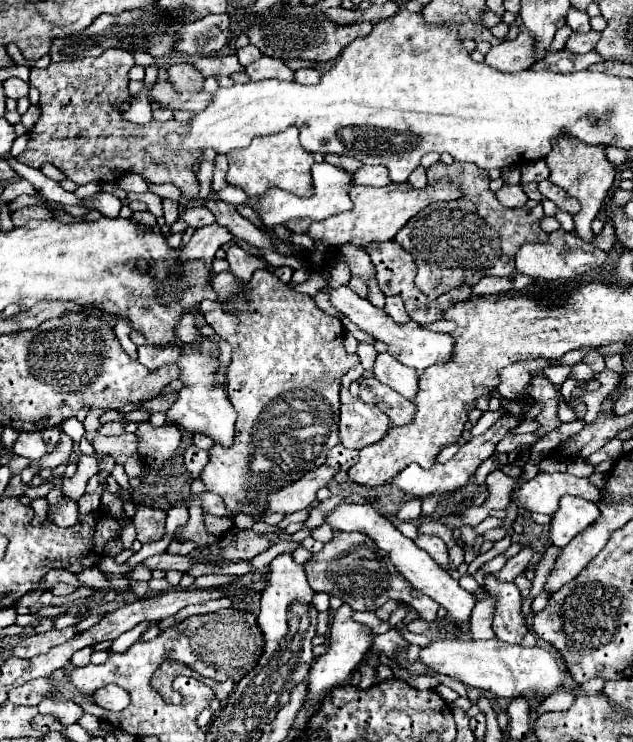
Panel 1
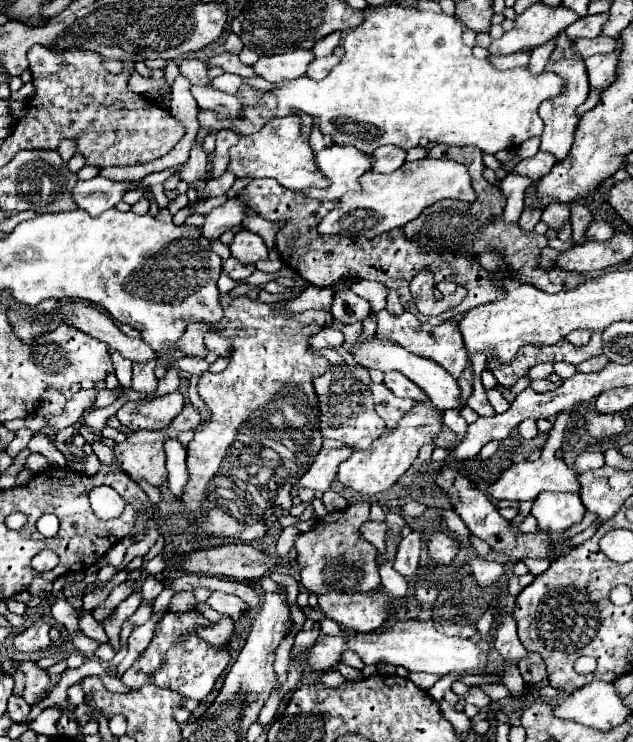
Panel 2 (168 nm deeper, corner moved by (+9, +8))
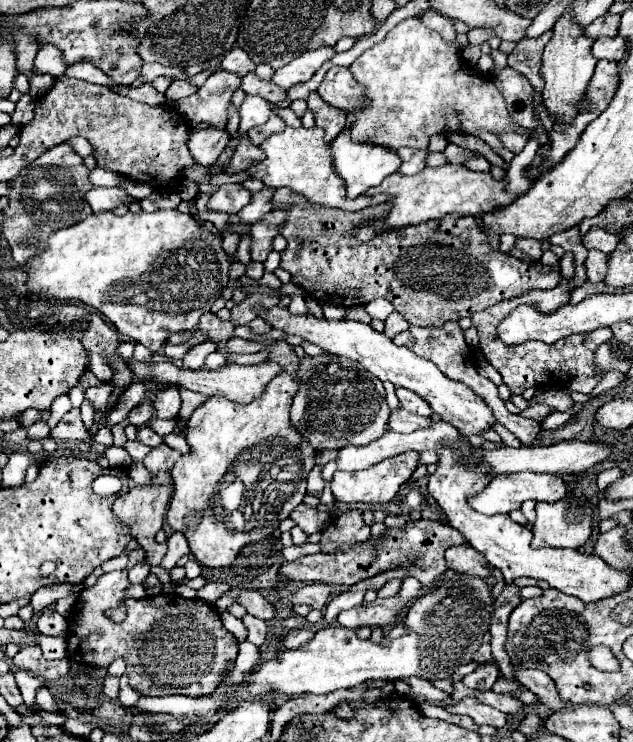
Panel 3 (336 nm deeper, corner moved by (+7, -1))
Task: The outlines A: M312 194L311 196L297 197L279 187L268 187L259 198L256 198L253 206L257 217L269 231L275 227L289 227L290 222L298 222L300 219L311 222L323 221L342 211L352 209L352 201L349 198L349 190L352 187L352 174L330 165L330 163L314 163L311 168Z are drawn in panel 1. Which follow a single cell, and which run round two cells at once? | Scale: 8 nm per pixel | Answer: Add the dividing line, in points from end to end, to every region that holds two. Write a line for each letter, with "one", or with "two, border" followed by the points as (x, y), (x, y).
A: one

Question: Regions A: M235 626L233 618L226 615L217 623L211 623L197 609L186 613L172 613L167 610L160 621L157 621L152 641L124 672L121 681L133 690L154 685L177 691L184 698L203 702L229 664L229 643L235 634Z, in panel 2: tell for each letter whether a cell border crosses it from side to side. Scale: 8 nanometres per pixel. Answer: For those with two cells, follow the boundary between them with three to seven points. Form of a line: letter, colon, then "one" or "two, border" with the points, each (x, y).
A: two, border (211, 623), (199, 627), (195, 632), (211, 644), (216, 646), (226, 644), (228, 646)

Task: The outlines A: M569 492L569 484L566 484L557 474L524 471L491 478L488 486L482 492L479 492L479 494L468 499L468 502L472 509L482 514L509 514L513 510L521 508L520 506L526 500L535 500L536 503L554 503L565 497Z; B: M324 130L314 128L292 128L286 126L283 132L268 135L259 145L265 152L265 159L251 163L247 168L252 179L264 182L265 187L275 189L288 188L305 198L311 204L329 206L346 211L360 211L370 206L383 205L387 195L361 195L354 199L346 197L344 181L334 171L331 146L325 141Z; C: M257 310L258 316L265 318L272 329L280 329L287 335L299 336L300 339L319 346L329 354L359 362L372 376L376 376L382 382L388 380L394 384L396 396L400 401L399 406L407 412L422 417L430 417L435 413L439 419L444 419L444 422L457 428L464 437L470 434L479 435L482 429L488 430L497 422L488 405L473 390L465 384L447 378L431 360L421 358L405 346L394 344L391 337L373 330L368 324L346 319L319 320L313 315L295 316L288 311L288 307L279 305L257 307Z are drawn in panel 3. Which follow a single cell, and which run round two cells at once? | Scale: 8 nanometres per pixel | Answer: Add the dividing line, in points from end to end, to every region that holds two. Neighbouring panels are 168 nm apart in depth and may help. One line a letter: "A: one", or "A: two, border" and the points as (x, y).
A: one
B: one
C: two, border (396, 387), (406, 387), (417, 393), (433, 412)

